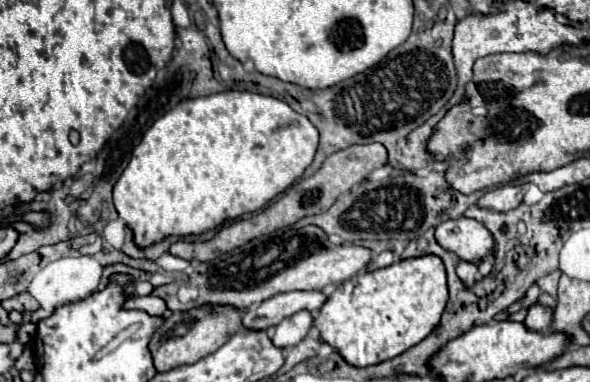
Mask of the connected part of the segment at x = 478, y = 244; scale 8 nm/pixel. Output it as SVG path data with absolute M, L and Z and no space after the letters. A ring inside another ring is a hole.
M472 218L446 220L436 228L436 240L442 248L454 252L460 260L480 264L482 258L496 252L496 240L490 230Z

